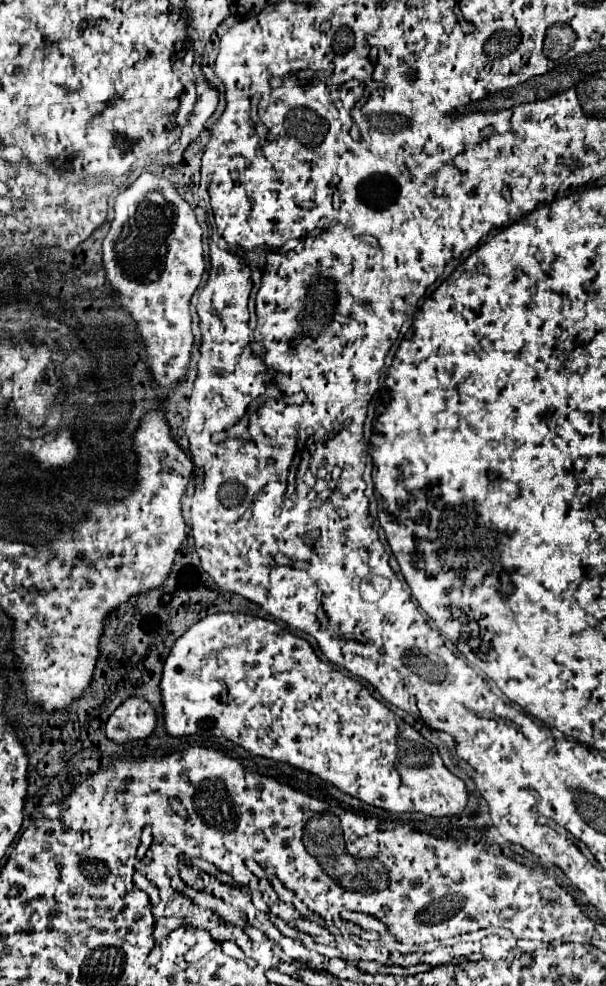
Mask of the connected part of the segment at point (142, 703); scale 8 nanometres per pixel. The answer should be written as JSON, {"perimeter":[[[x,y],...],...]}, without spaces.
{"perimeter":[[[129,697],[107,721],[107,739],[115,745],[145,741],[155,729],[157,717],[151,705],[141,697]]]}

